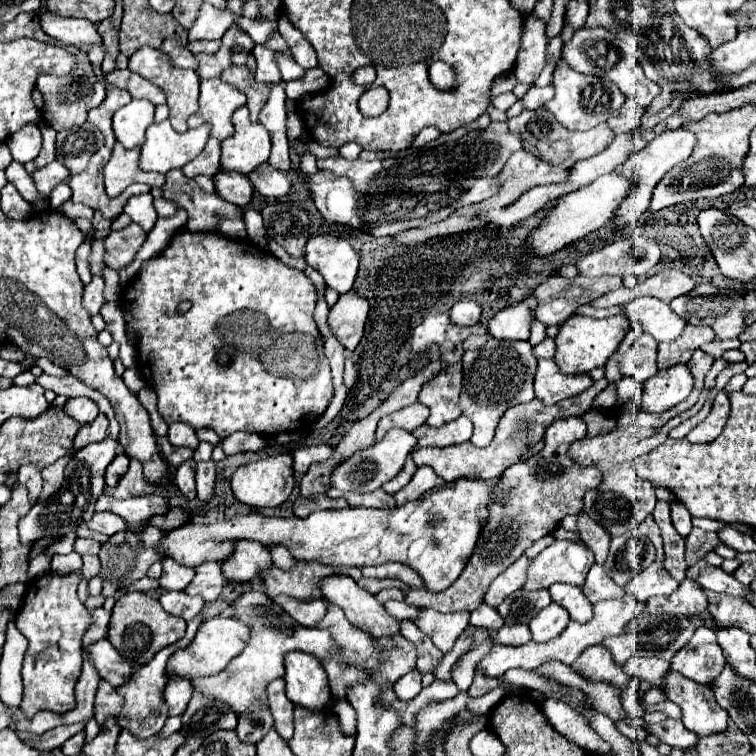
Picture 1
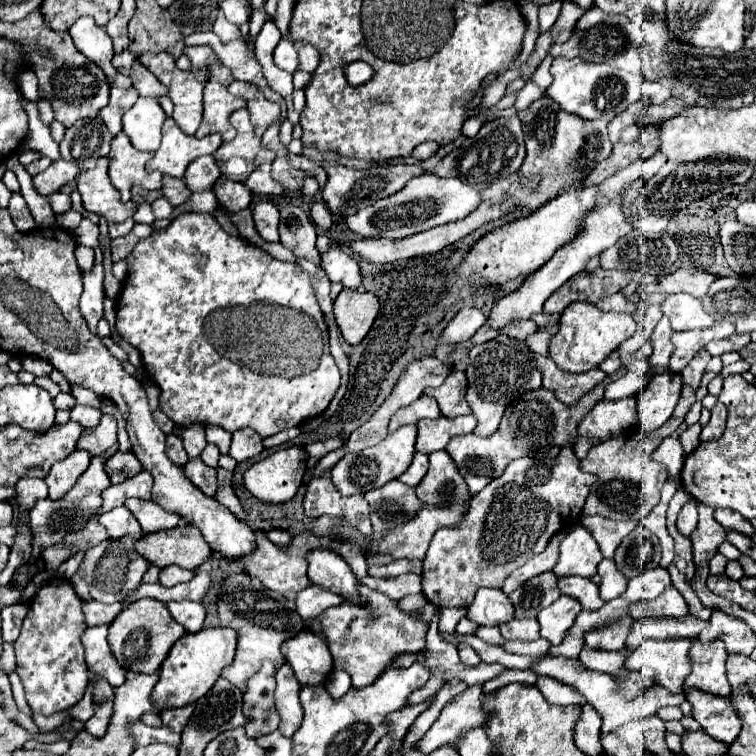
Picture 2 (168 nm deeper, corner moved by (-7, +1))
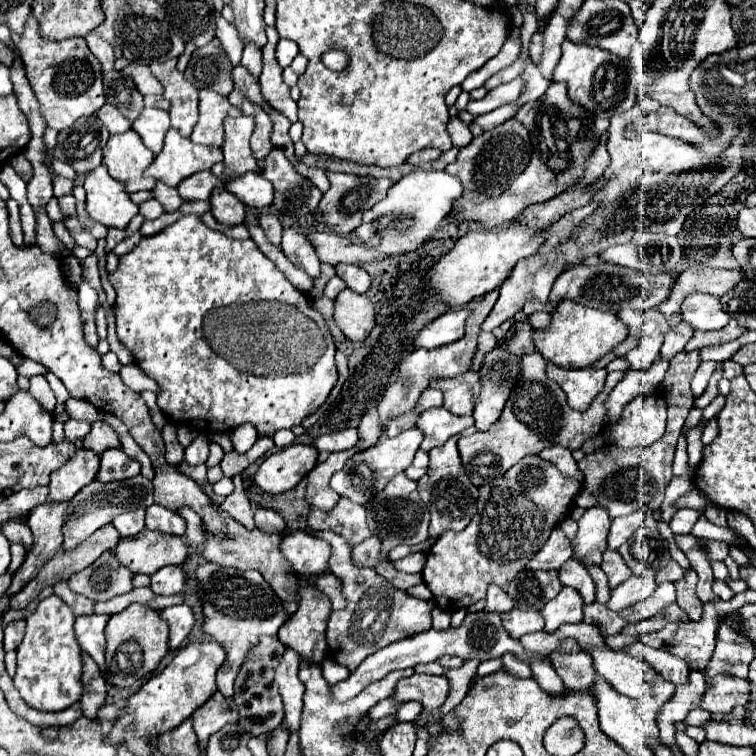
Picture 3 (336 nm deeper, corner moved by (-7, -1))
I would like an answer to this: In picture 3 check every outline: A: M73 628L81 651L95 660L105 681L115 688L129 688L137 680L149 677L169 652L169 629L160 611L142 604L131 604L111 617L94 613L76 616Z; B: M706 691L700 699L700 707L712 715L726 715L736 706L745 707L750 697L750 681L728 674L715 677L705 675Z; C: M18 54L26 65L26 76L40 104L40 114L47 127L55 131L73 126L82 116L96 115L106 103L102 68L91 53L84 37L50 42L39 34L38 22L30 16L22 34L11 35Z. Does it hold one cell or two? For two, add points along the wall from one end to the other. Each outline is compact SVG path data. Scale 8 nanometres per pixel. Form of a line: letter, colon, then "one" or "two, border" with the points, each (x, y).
A: two, border (109, 617), (103, 630), (105, 667), (101, 670)
B: one
C: one

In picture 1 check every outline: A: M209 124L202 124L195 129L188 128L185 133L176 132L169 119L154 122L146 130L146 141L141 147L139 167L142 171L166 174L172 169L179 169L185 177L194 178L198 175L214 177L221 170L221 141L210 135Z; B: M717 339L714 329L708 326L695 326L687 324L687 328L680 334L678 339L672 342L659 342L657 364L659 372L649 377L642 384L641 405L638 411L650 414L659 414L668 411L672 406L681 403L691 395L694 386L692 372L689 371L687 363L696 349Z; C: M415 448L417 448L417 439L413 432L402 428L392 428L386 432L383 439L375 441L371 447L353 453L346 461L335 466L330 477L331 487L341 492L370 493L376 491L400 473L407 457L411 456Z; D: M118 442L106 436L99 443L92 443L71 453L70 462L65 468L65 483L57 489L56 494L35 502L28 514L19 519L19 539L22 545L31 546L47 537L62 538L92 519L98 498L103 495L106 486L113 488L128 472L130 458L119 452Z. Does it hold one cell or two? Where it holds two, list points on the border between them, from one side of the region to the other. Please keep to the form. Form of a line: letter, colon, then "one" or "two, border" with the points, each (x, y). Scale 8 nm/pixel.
A: two, border (210, 135), (199, 153), (180, 167)
B: two, border (686, 364), (676, 363), (659, 370)
C: one
D: two, border (118, 451), (105, 469), (104, 483), (106, 485)

